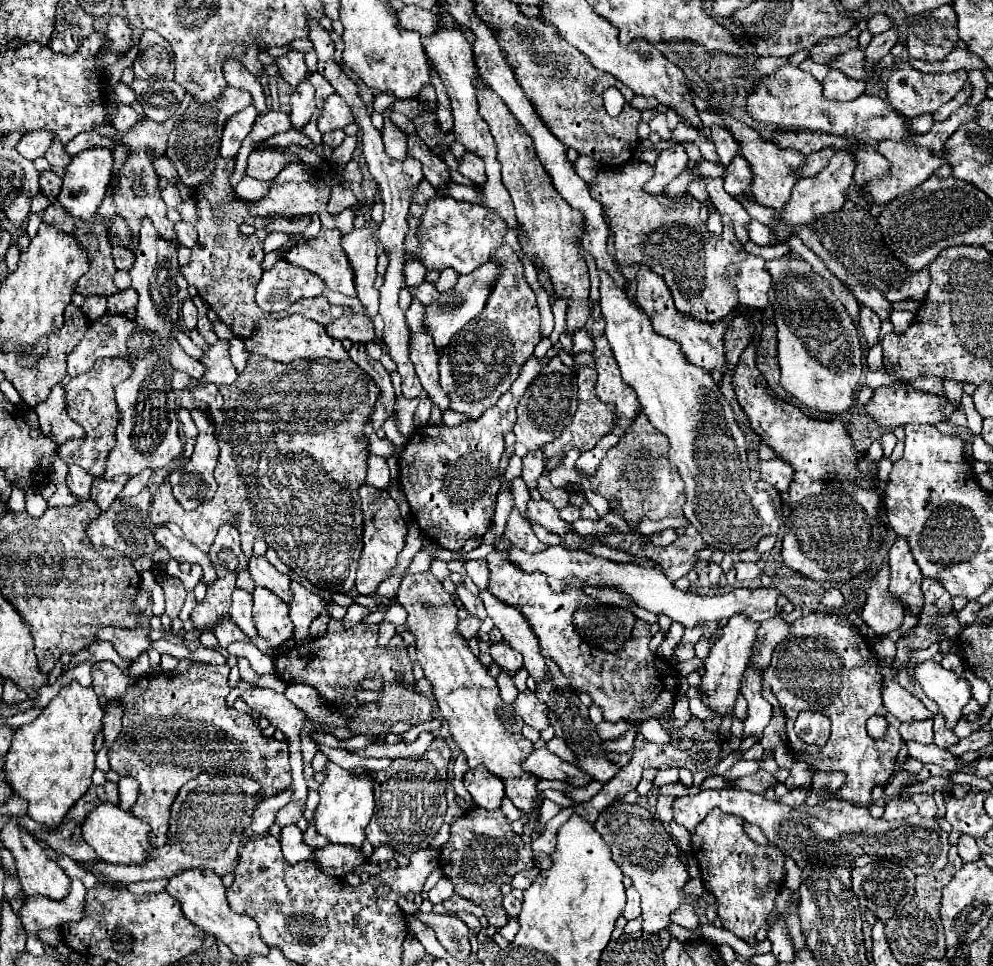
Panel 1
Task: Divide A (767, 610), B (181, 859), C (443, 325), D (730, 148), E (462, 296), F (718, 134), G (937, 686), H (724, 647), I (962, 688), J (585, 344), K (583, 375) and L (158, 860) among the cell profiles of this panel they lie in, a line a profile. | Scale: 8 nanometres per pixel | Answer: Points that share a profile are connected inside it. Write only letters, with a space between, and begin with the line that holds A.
A
B L
C E
D F
G I
H
J
K

